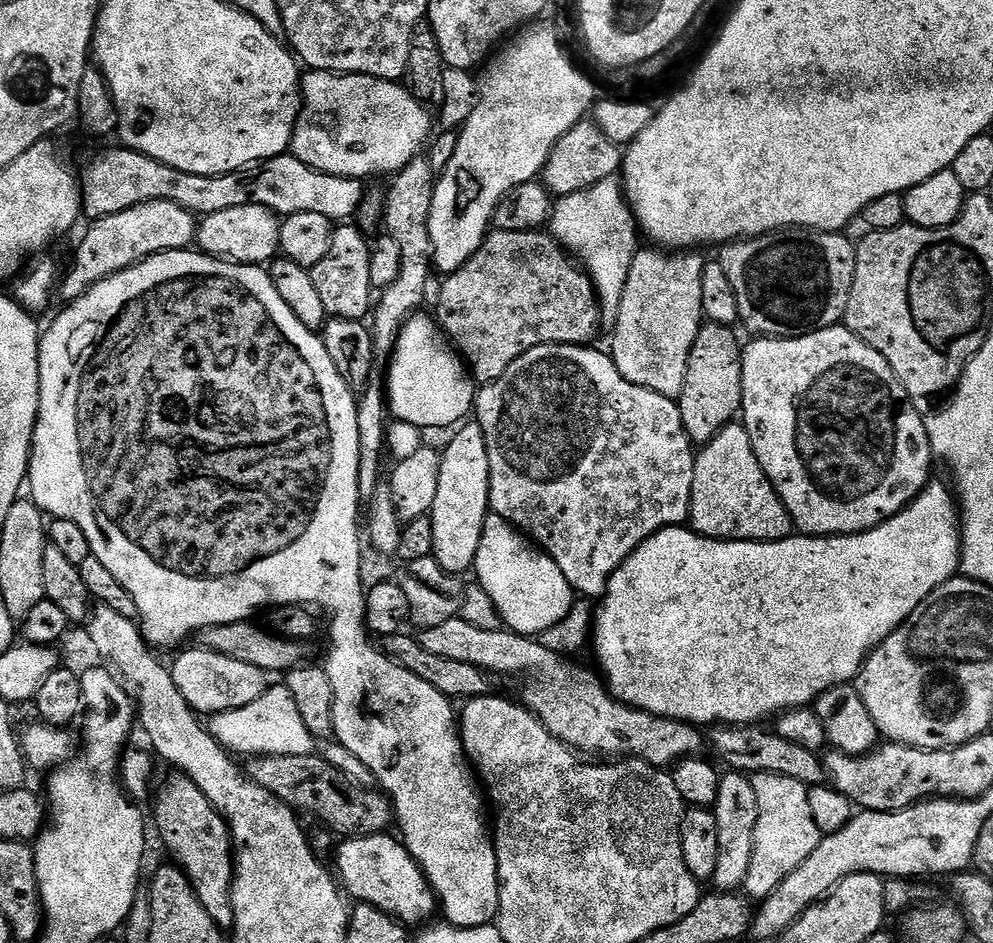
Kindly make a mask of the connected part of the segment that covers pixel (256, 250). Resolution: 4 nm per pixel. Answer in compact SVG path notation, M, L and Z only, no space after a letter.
M230 206L230 210L218 210L199 221L195 243L205 256L216 260L264 266L277 259L280 252L281 223L281 217L266 206Z

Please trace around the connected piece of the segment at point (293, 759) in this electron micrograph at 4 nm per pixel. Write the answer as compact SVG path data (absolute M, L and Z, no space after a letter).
M323 755L258 756L247 761L246 771L262 790L270 790L270 794L289 804L297 813L321 820L325 824L321 825L337 837L379 836L391 829L388 827L393 827L392 801L383 791L354 783Z

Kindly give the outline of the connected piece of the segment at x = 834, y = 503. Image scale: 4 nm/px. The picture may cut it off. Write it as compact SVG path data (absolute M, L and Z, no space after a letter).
M837 326L834 328L818 328L815 332L807 332L805 336L789 336L787 338L752 338L743 345L742 351L742 423L750 434L750 442L754 446L754 454L758 454L758 462L770 478L778 498L786 506L793 525L806 536L856 536L871 528L877 528L882 522L898 514L912 501L921 490L928 485L934 465L932 447L928 441L928 426L925 417L912 405L912 399L906 394L902 382L890 370L886 358L878 354L862 338L858 338L850 329Z

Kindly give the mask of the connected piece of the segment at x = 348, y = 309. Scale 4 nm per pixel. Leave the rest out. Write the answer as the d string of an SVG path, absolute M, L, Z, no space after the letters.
M352 222L341 223L333 231L330 251L326 253L326 258L322 258L322 262L318 262L318 266L310 269L314 278L314 287L318 289L322 306L326 306L331 319L367 321L370 313L373 311L374 289L370 282L370 258L372 257L372 250L370 240L367 240L364 235L366 235L366 232L363 227L357 226Z

